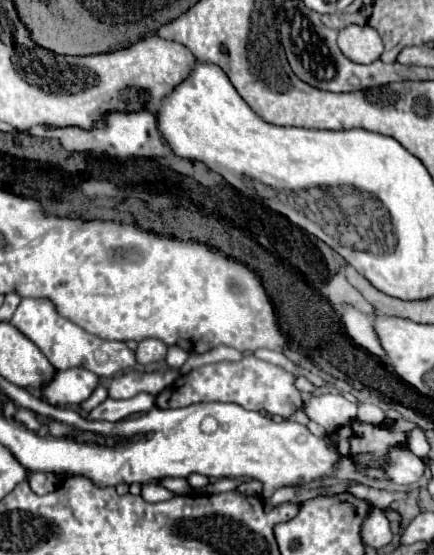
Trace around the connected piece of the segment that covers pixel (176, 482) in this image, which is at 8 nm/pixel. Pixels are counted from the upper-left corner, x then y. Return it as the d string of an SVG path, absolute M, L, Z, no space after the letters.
M163 478L161 484L163 484L167 490L171 490L173 494L193 494L193 492L195 492L185 478Z

